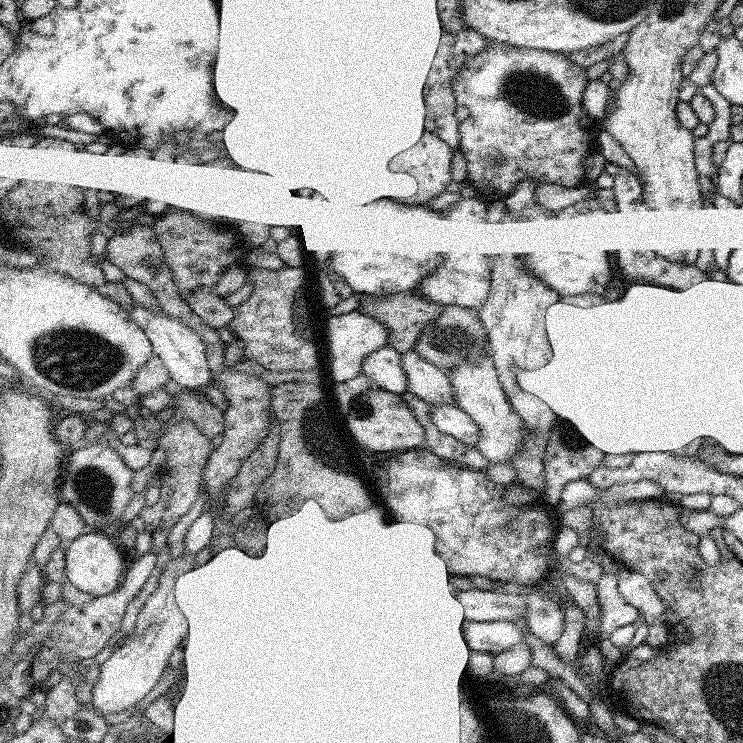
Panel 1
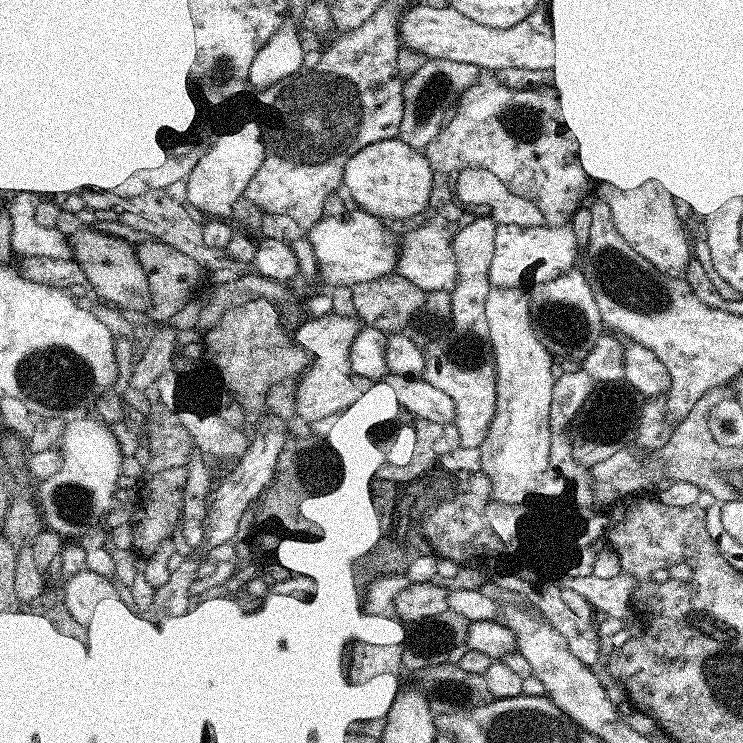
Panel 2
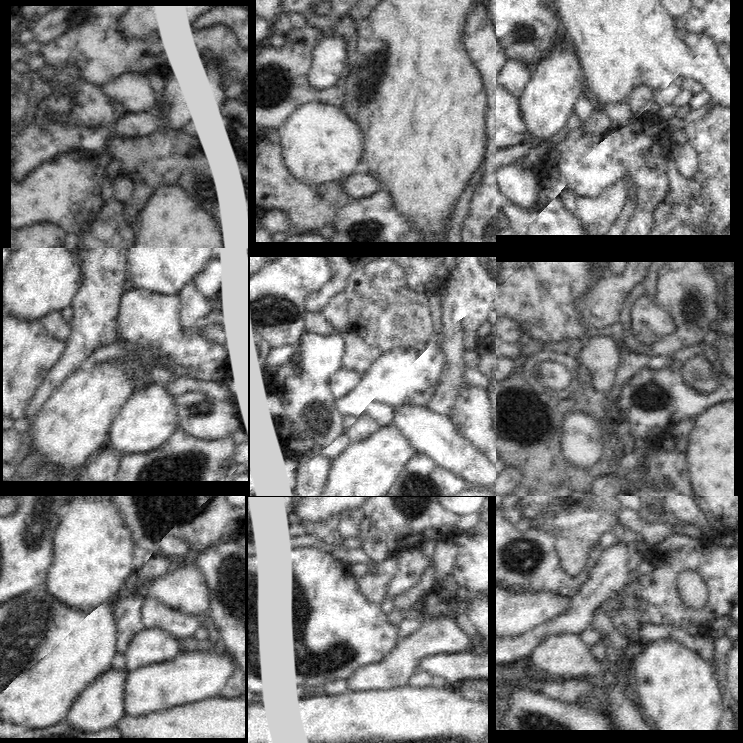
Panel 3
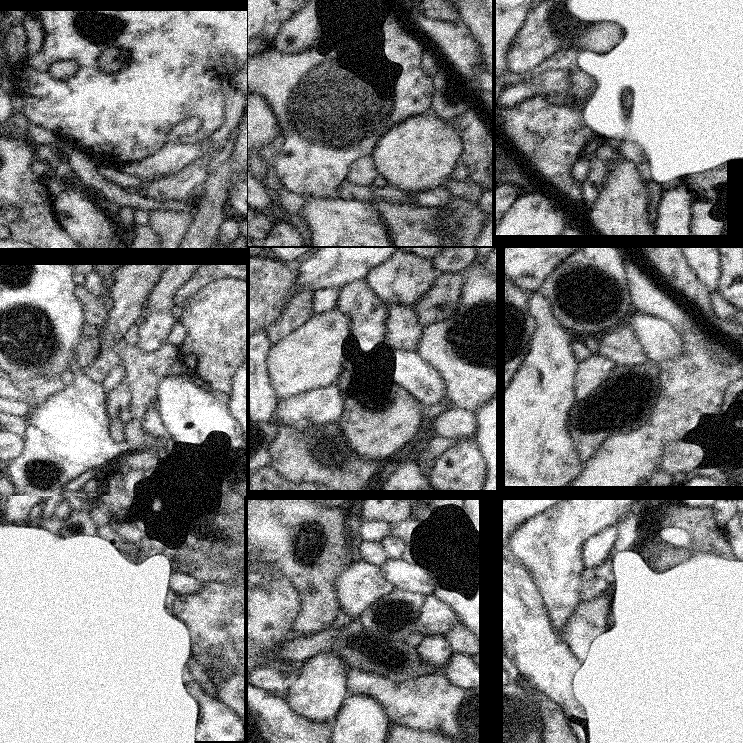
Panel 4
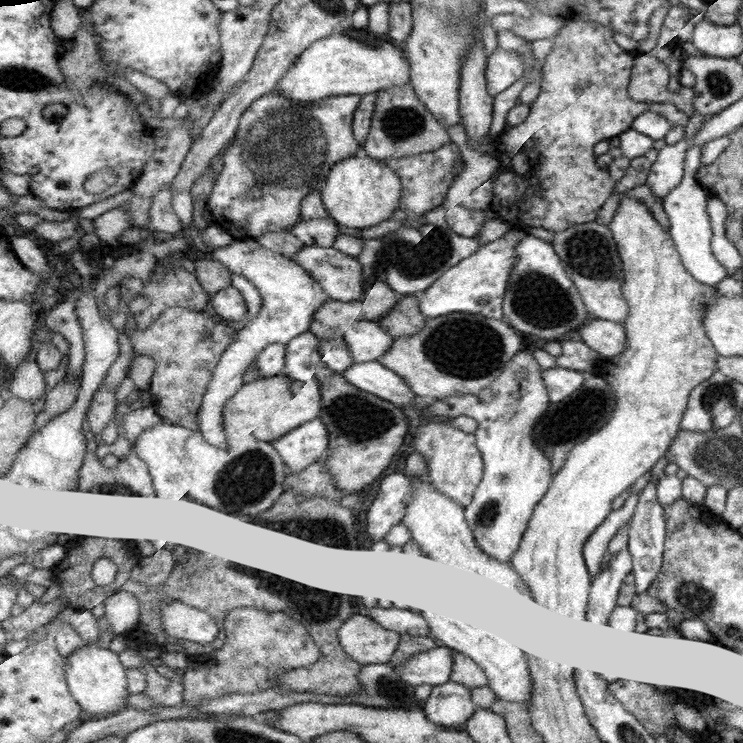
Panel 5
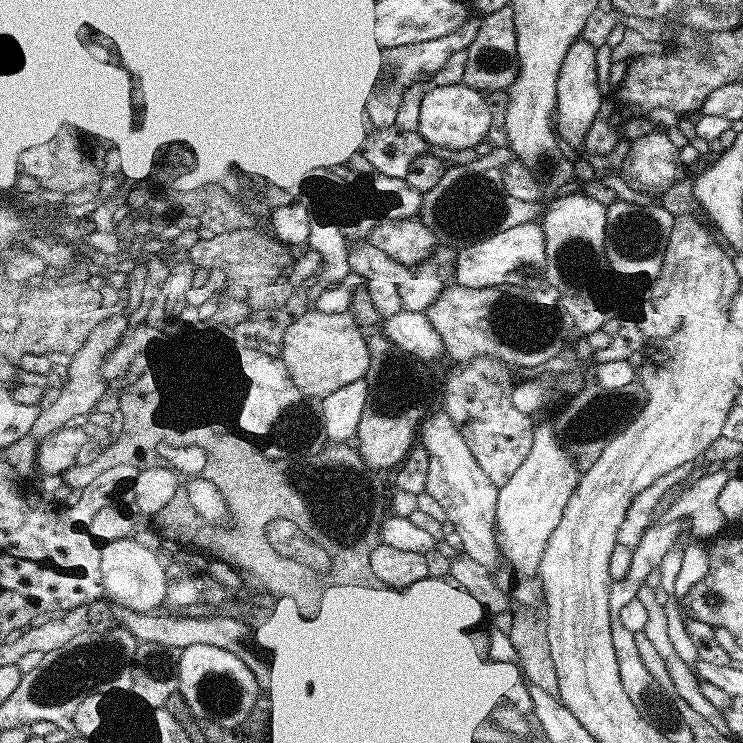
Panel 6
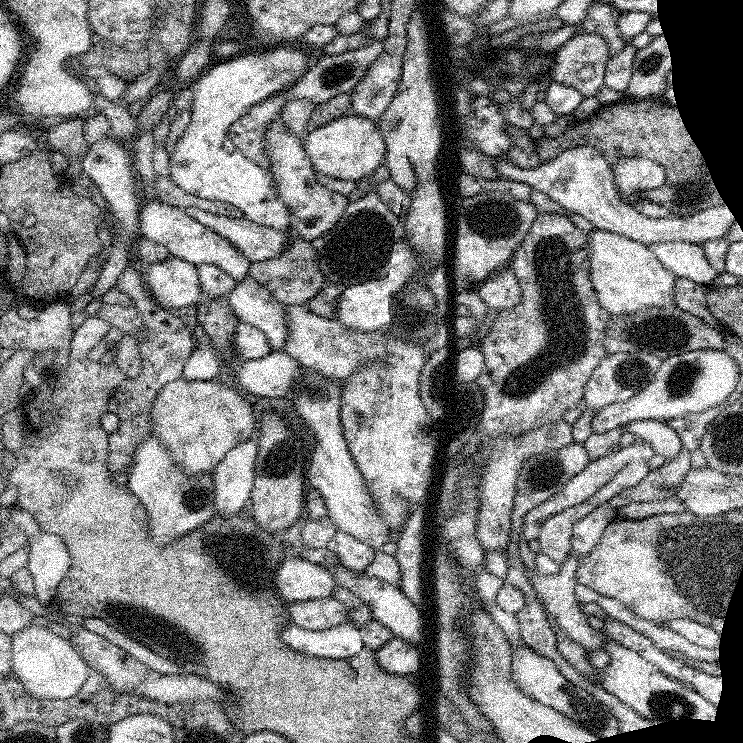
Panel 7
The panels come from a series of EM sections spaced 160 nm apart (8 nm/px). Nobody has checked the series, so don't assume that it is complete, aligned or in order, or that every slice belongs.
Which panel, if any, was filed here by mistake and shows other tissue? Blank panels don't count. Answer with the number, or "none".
3

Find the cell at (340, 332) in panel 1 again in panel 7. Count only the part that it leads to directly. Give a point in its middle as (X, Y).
(201, 420)

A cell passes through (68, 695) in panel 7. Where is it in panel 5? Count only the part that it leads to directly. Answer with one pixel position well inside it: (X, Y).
(95, 676)

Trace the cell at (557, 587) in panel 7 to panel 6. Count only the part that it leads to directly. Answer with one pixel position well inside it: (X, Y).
(734, 683)

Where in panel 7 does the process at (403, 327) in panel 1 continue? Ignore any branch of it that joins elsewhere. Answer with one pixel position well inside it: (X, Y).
(296, 277)

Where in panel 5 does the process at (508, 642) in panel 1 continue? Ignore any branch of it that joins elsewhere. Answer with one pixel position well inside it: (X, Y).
(433, 668)

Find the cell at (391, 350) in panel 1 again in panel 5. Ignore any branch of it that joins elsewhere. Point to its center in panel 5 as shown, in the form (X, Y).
(305, 363)

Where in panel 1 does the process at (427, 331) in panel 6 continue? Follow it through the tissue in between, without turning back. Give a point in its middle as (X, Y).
(452, 420)

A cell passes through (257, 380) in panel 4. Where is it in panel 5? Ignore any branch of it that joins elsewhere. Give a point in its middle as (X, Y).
(290, 296)

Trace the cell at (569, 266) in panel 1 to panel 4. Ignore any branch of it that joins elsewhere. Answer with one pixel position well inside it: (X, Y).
(533, 226)

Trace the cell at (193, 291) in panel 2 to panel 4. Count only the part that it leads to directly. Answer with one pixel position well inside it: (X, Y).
(141, 273)

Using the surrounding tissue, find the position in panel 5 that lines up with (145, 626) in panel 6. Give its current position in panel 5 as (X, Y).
(123, 741)

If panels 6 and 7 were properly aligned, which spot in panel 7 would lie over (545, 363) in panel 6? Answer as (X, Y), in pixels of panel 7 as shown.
(440, 361)

